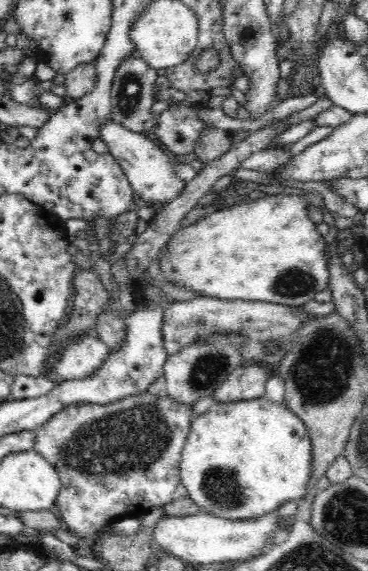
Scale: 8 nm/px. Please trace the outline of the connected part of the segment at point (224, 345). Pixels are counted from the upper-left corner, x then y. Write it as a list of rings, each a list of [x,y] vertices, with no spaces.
[[[215,334],[205,341],[193,341],[183,351],[169,356],[165,363],[164,376],[167,393],[180,405],[193,406],[198,399],[212,396],[218,387],[245,362],[242,350],[248,339],[243,334]]]

